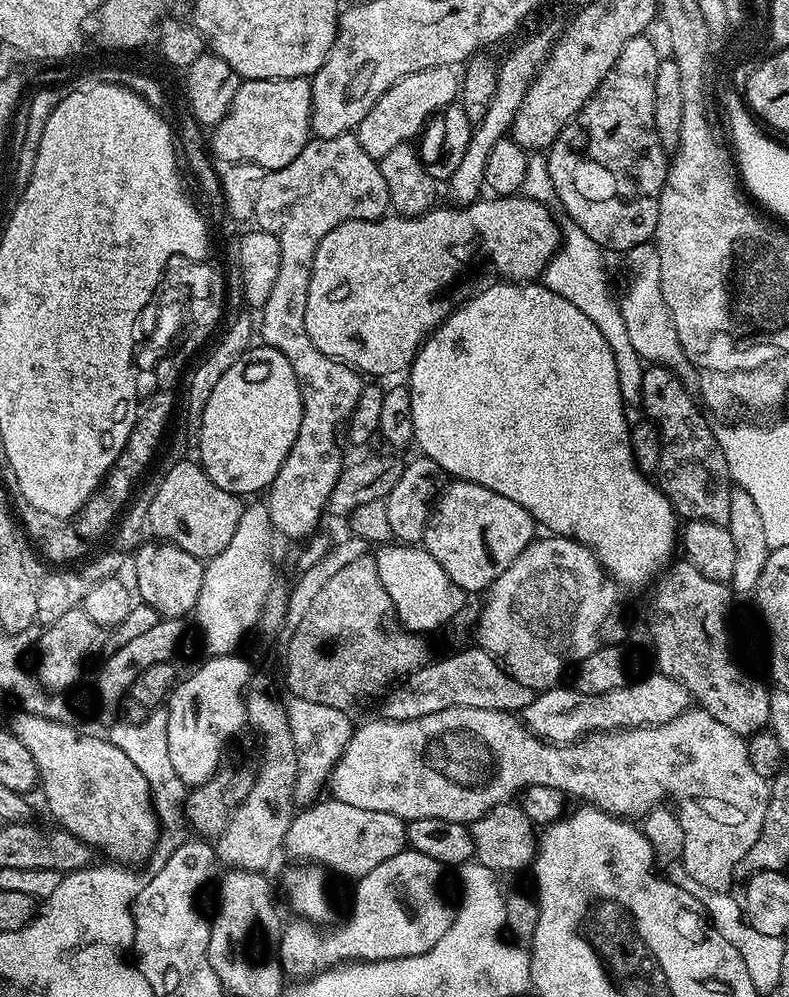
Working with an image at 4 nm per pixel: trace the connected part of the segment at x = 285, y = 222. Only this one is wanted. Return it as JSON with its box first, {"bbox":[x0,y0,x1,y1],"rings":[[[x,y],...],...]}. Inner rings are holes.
{"bbox":[255,134,389,542],"rings":[[[352,134],[309,139],[302,154],[298,154],[298,158],[290,162],[290,166],[282,166],[273,172],[265,171],[262,186],[258,190],[255,223],[260,223],[257,225],[263,231],[274,233],[278,238],[278,250],[282,254],[282,260],[278,262],[278,278],[270,290],[270,298],[266,298],[263,308],[258,312],[258,336],[259,339],[260,336],[264,339],[261,341],[267,347],[286,354],[286,362],[294,366],[294,374],[298,378],[304,403],[302,426],[298,426],[298,438],[294,438],[294,446],[290,446],[290,454],[286,454],[286,462],[282,462],[282,470],[278,470],[271,488],[267,489],[266,503],[273,529],[279,535],[281,532],[292,540],[298,540],[297,542],[312,536],[319,529],[316,527],[320,524],[320,515],[325,515],[330,490],[334,490],[334,482],[338,482],[340,473],[346,467],[345,461],[340,461],[340,440],[336,437],[336,431],[339,428],[341,431],[342,425],[351,416],[354,406],[358,406],[358,394],[362,387],[361,373],[322,354],[312,345],[306,334],[306,294],[314,241],[330,234],[330,230],[342,222],[379,220],[389,208],[386,178],[382,178],[377,157],[366,154],[366,150],[362,150],[362,146]]]}

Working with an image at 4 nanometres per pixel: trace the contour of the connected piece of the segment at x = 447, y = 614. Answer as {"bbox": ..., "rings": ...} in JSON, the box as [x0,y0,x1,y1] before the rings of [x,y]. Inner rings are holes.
{"bbox":[374,542,466,634],"rings":[[[389,542],[375,549],[374,559],[378,578],[382,578],[382,586],[386,586],[390,602],[394,602],[396,617],[411,632],[429,634],[443,624],[451,625],[466,603],[465,592],[423,546]]]}

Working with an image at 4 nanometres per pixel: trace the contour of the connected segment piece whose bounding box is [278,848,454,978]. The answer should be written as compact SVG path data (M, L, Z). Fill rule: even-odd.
M405 848L391 858L386 858L381 865L370 870L369 874L359 877L354 890L354 898L348 918L334 930L318 934L319 929L312 921L296 918L284 930L281 929L278 938L278 955L281 968L292 978L307 978L336 967L343 962L357 960L393 960L398 957L414 957L433 949L439 939L446 934L454 919L453 909L437 904L436 890L444 866L434 858L427 857L409 848Z

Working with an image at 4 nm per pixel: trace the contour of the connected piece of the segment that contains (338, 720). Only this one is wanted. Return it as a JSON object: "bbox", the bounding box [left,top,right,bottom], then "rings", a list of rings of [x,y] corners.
{"bbox":[283,695,354,802],"rings":[[[289,695],[287,699],[283,701],[283,706],[288,715],[290,734],[298,758],[296,799],[300,802],[312,802],[321,795],[319,792],[323,788],[325,791],[338,758],[342,758],[342,754],[350,742],[354,724],[348,721],[349,713],[347,711],[322,706],[318,702],[310,702],[304,696]]]}

